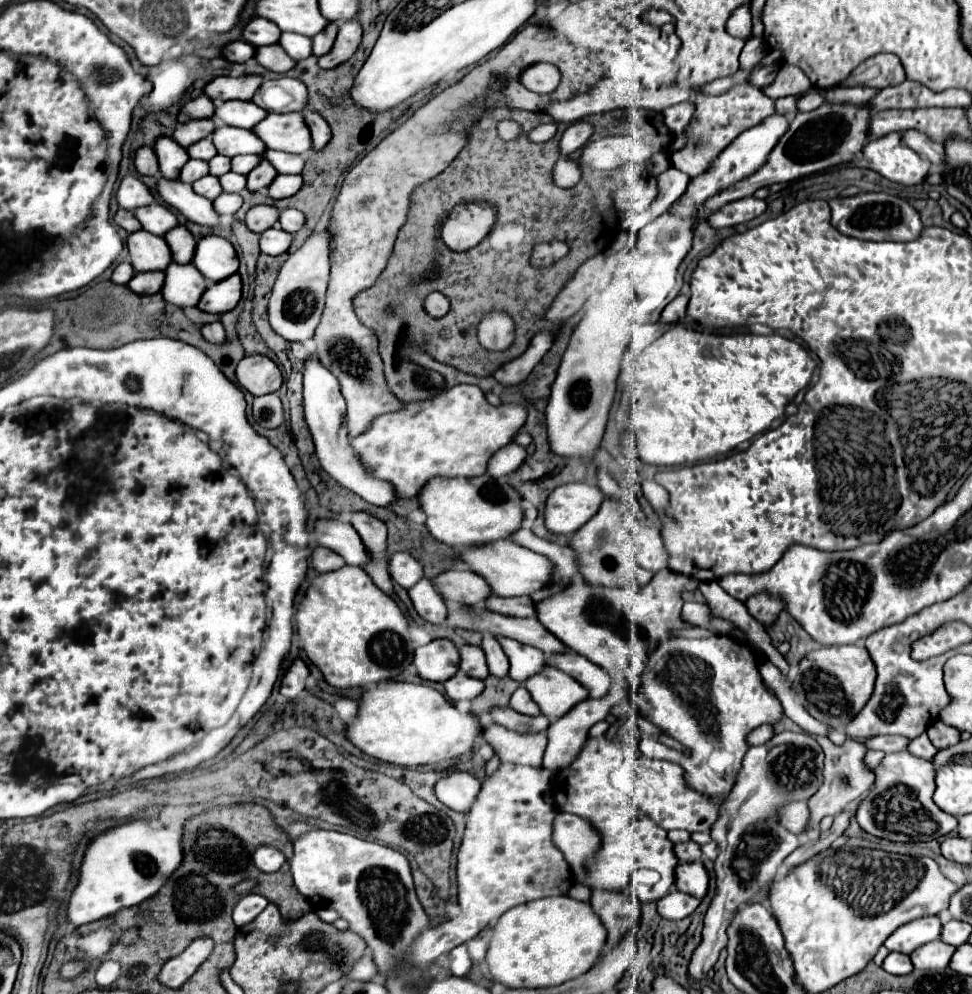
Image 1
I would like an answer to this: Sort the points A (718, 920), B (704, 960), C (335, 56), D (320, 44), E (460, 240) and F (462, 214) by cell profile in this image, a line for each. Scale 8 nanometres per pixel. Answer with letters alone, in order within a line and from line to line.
A B
C
D
E F

